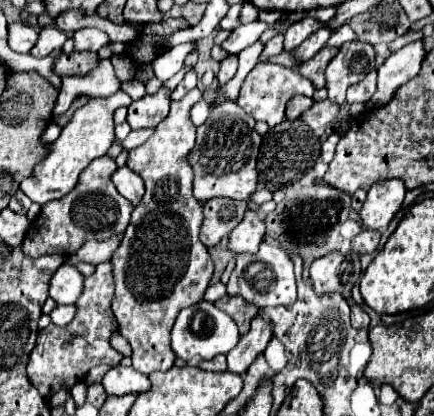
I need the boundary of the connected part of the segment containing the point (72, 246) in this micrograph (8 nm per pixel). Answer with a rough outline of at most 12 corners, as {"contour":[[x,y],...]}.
{"contour":[[109,155],[41,207],[23,239],[29,257],[69,257],[89,239],[123,235],[133,205]]}

